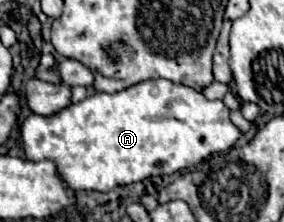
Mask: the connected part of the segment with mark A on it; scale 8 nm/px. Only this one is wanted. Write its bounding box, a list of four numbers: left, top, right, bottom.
[20,80,240,192]

